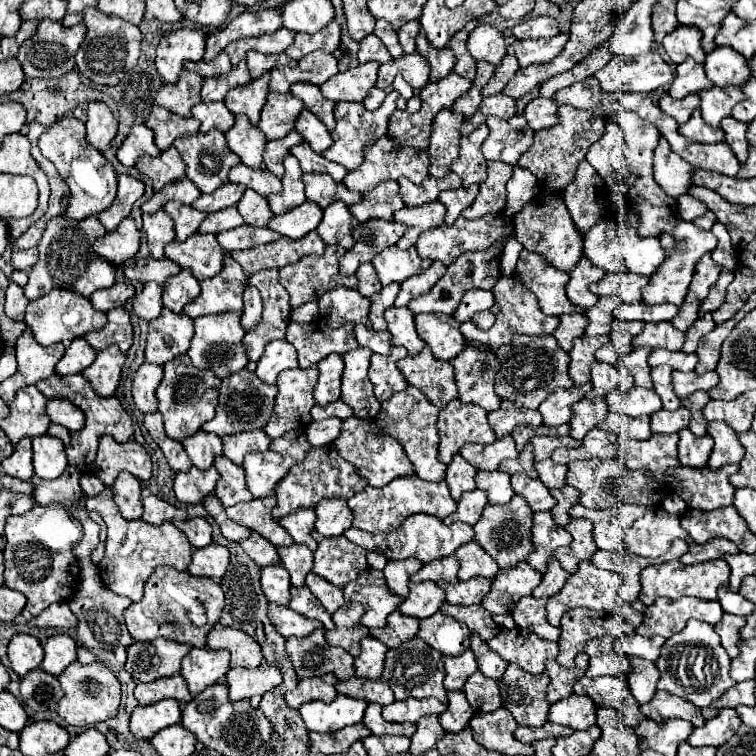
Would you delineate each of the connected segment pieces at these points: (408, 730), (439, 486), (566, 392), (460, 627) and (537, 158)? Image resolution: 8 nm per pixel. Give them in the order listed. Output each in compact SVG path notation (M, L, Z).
M369 703L367 705L367 711L365 711L365 717L363 717L363 723L367 725L367 729L373 733L373 735L407 735L411 737L413 735L413 729L415 725L413 723L389 723L381 717L381 705L377 703Z
M407 475L407 477L397 477L385 487L371 487L363 489L361 493L355 493L349 499L349 507L353 509L353 527L367 531L367 533L381 533L389 529L397 529L401 521L405 521L409 515L415 513L427 513L439 519L445 519L457 509L457 503L449 495L449 487L445 481L439 483L427 483L419 479L417 475Z
M591 383L571 389L557 389L543 405L539 405L539 411L543 415L543 425L557 427L561 423L569 423L571 419L571 405L585 397L585 393L591 391Z
M435 613L427 619L421 619L417 635L443 655L461 655L469 649L471 643L471 631L457 619L443 613Z
M559 105L557 119L557 125L541 129L533 135L533 145L519 157L517 167L529 169L535 175L539 187L553 189L559 193L573 181L577 165L585 159L589 147L603 135L605 121L597 117L593 111L581 111L571 105Z

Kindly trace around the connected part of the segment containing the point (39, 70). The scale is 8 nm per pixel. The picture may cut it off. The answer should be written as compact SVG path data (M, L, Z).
M43 19L39 23L39 29L35 33L33 39L27 39L21 47L19 47L19 53L17 53L17 59L25 71L27 77L61 77L69 71L75 69L75 53L85 37L85 23L79 23L75 27L63 27L61 23L57 21L51 21L51 19Z

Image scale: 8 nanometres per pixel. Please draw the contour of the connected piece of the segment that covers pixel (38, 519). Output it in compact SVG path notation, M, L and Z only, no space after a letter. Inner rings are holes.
M37 505L23 515L11 515L5 525L5 585L27 597L31 615L39 615L51 603L69 601L79 581L79 565L73 557L73 545L81 539L81 523L69 515L65 505Z

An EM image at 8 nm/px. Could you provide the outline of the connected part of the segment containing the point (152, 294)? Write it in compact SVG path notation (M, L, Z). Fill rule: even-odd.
M145 283L143 291L133 297L133 309L145 321L157 319L161 315L161 309L163 309L161 287L157 283Z

